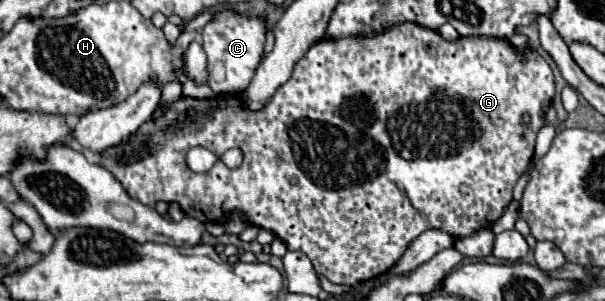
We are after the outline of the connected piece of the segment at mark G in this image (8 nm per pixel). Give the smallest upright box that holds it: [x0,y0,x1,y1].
[99,23,555,285]

